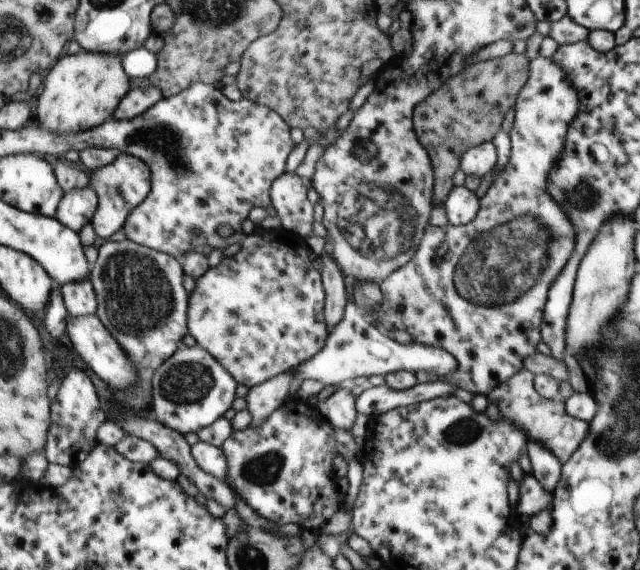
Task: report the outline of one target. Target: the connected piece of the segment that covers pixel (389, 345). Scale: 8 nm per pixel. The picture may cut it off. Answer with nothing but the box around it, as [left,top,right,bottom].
[289,297,456,386]

